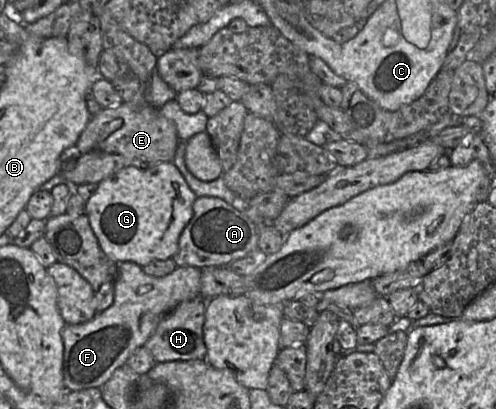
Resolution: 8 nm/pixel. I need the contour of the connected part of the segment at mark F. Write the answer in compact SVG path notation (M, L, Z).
M134 262L118 263L113 304L85 323L67 324L61 332L66 389L80 391L106 383L117 368L126 365L135 349L144 346L169 311L183 301L201 297L201 272L197 267L181 266L164 277L152 277Z

